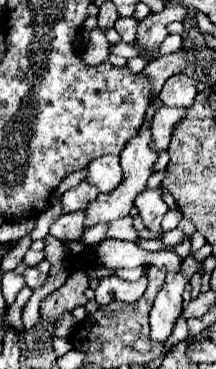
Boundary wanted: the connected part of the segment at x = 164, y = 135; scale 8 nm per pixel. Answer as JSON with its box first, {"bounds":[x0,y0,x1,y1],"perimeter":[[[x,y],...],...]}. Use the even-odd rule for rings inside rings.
{"bounds":[152,107,188,151],"perimeter":[[[160,107],[154,115],[152,121],[152,139],[156,143],[156,151],[162,151],[168,147],[172,131],[176,127],[176,123],[184,117],[188,109],[178,109],[178,107]]]}

